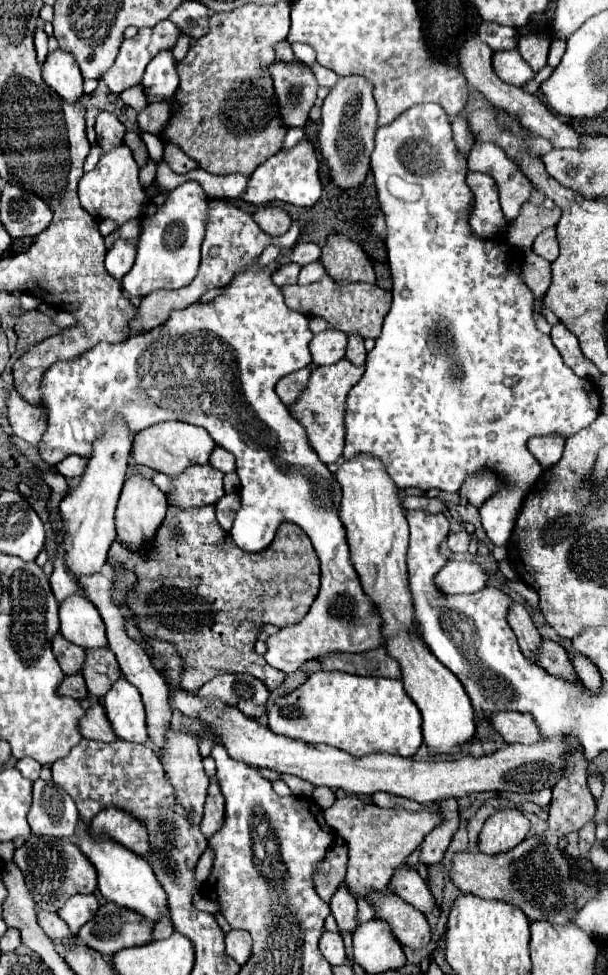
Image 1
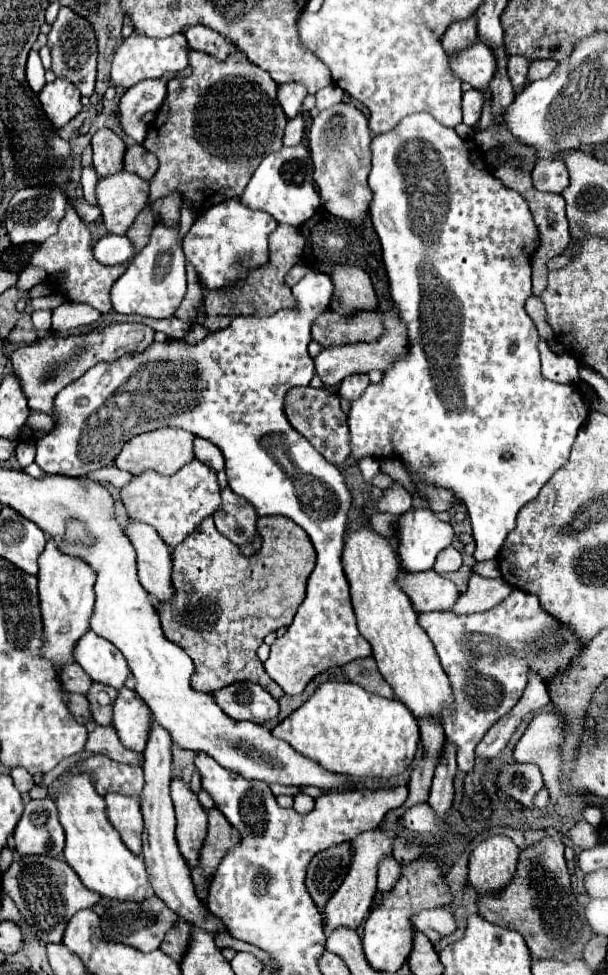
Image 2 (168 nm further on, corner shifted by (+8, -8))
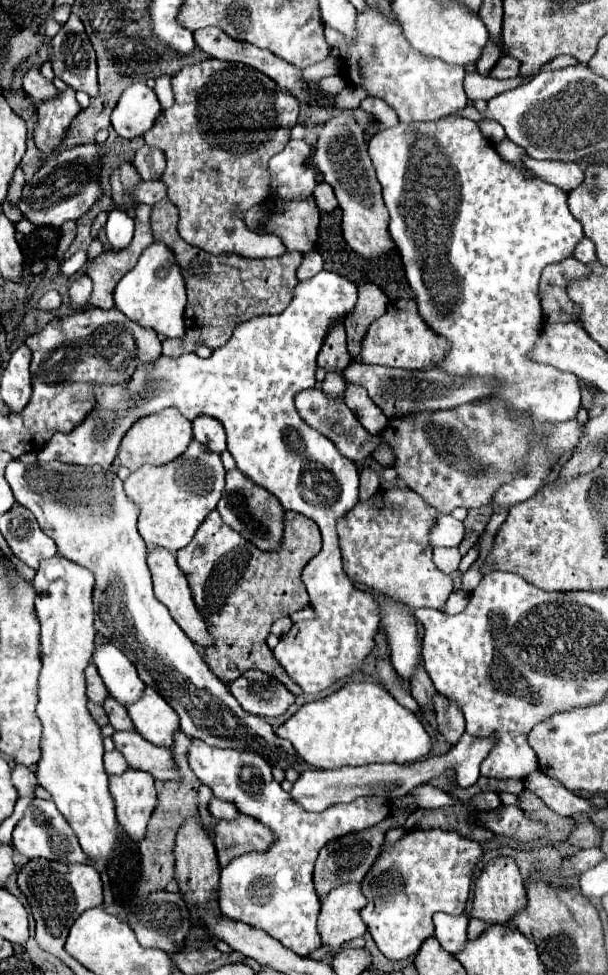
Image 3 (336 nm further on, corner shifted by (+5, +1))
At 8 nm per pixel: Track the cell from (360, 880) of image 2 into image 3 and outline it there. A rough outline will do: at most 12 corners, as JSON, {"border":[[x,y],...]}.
{"border":[[343,883],[321,903],[323,945],[337,951],[361,937],[367,899],[361,883]]}

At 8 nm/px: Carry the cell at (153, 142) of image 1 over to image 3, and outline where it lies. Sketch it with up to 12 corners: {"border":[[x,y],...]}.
{"border":[[145,83],[123,91],[111,113],[121,137],[151,129],[161,107]]}

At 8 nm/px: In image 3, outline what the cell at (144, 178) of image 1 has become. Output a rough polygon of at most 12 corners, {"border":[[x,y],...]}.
{"border":[[143,145],[133,159],[141,179],[159,179],[165,169],[161,149]]}

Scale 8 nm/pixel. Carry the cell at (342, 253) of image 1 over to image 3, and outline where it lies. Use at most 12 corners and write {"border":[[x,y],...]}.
{"border":[[357,281],[355,309],[345,317],[347,347],[359,357],[369,325],[385,313],[387,297]]}

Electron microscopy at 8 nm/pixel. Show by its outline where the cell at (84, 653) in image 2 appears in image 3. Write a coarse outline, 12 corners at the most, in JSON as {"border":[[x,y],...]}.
{"border":[[97,643],[95,663],[123,705],[145,689],[135,665],[115,645]]}

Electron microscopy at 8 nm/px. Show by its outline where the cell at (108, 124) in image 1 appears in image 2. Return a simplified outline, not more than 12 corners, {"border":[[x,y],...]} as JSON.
{"border":[[112,130],[92,138],[100,178],[124,170],[126,146]]}

